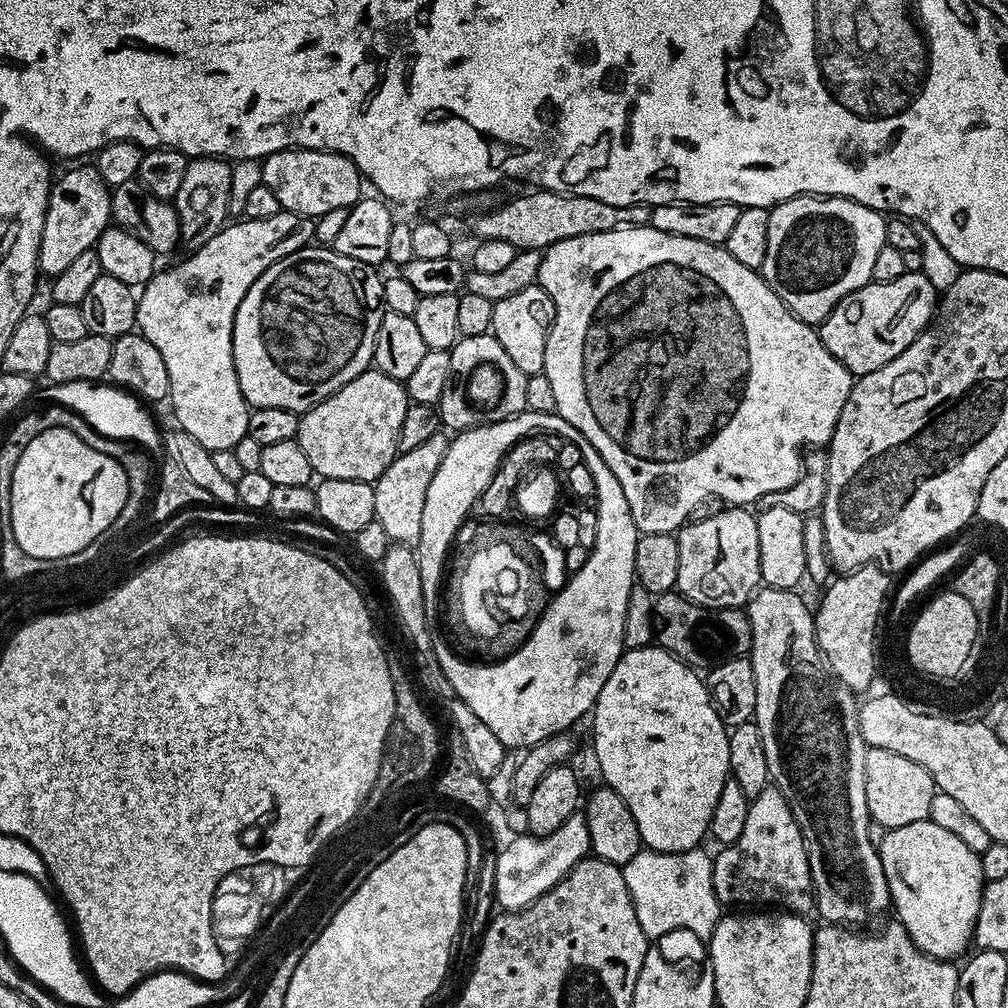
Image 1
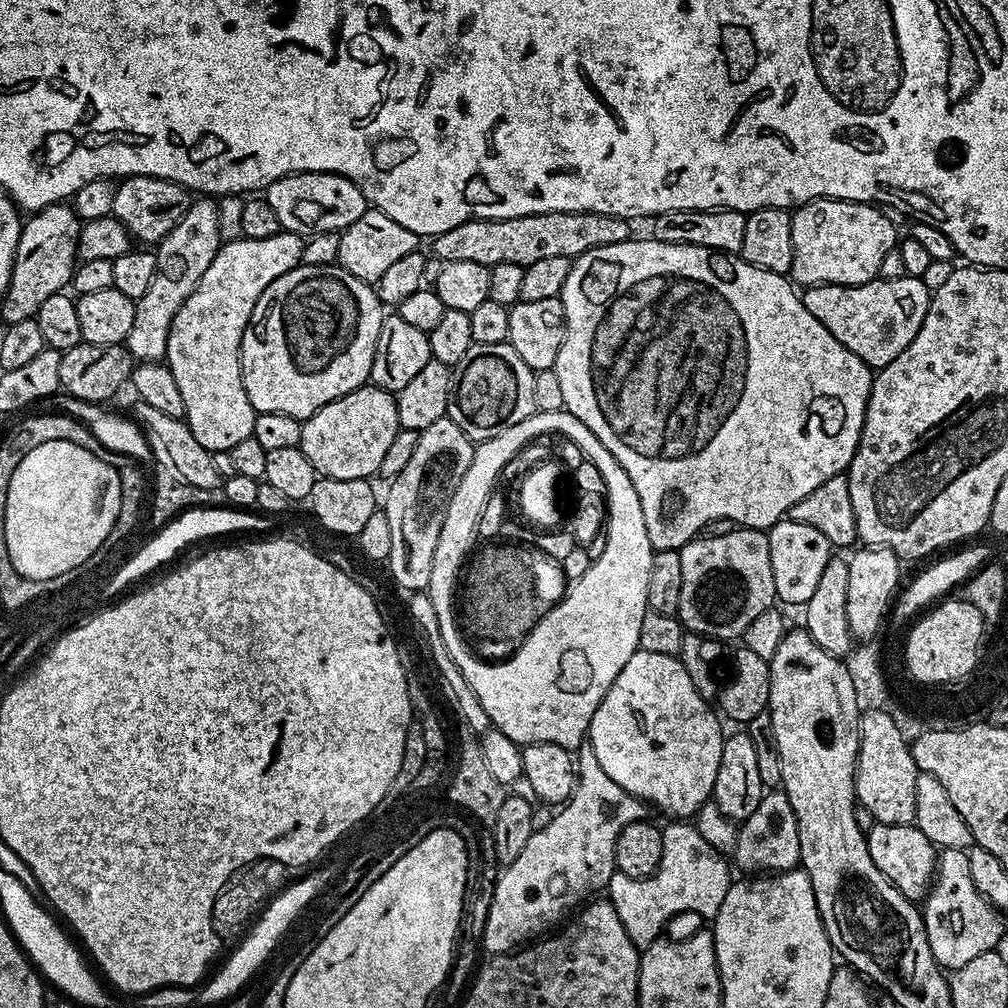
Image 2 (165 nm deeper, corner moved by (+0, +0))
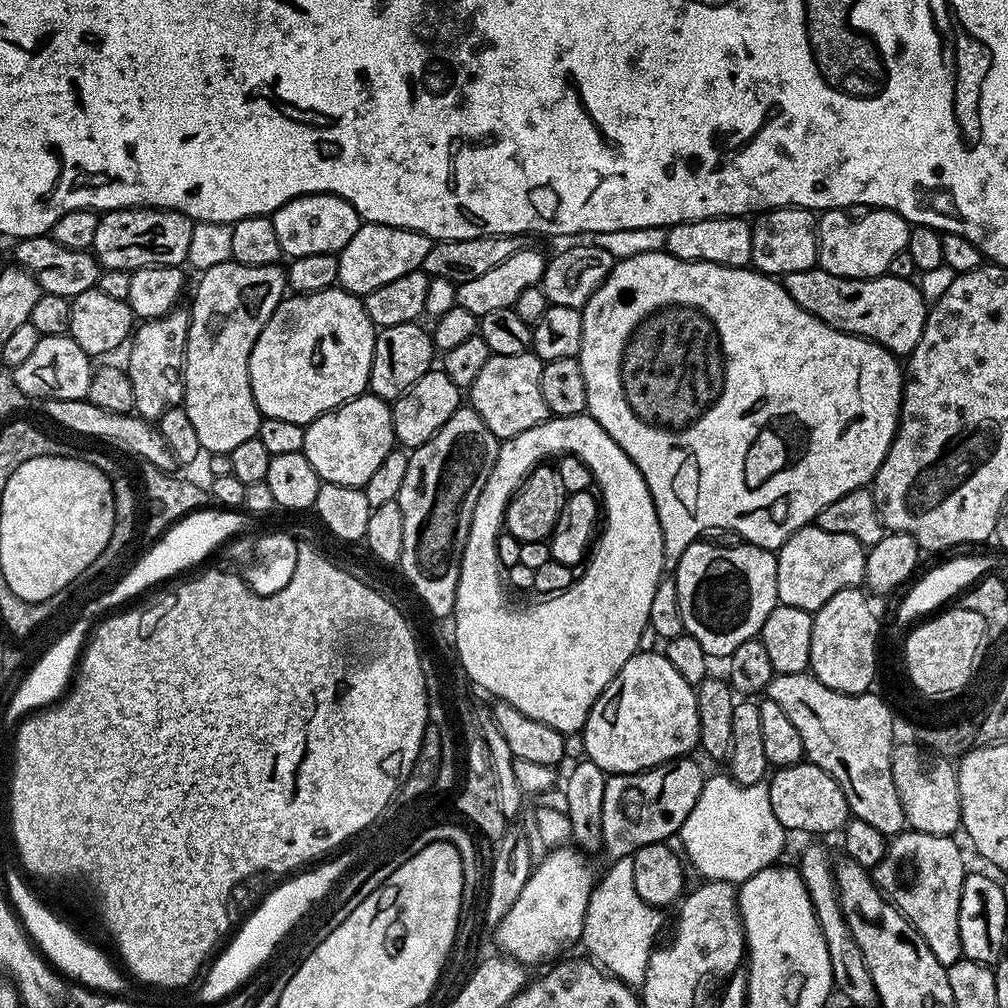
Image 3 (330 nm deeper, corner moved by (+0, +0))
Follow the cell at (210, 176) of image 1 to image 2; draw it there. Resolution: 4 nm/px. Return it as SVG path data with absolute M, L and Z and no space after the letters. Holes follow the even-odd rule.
M196 198L189 203L186 214L155 245L156 265L154 278L150 278L150 286L146 286L146 294L136 301L134 310L134 326L130 326L130 334L126 341L128 352L136 362L160 362L168 355L168 339L174 322L174 314L186 302L192 291L198 286L202 274L206 274L206 266L214 262L220 245L218 230L217 201L212 198Z

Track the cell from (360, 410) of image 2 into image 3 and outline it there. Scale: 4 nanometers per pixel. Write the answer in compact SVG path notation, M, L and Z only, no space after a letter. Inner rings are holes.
M365 394L323 412L304 430L304 457L325 484L363 488L386 454L397 447L392 425L392 405L381 396Z

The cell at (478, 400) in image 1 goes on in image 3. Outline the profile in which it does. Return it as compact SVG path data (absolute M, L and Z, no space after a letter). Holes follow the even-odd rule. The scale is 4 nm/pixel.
M529 350L509 356L489 355L486 366L478 370L478 378L474 378L472 387L467 389L466 400L480 415L489 433L495 439L497 436L497 441L512 440L522 434L522 430L530 430L530 426L538 426L543 420L549 419L550 413L542 398L544 365L545 361Z

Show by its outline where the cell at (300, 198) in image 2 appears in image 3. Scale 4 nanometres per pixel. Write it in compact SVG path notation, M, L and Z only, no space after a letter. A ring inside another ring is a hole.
M310 192L306 196L295 196L271 213L271 217L274 230L278 233L280 251L288 258L315 252L339 254L346 242L354 238L362 223L360 214L350 202L329 192Z

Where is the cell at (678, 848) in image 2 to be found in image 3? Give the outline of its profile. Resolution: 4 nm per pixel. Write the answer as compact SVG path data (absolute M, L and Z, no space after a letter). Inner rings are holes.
M616 858L611 863L604 877L601 880L599 877L595 883L588 899L582 944L588 947L587 955L602 965L605 972L623 984L640 986L657 947L661 909L655 904L647 904L638 890L634 890L634 866L627 859Z

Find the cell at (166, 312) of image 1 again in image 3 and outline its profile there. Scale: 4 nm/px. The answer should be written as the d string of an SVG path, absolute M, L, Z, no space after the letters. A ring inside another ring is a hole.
M230 259L220 266L199 273L196 297L190 303L188 341L184 355L184 399L182 406L198 433L198 442L205 453L229 453L234 446L246 442L260 429L261 415L252 397L248 381L248 359L264 323L286 295L286 272L279 263L246 266Z

